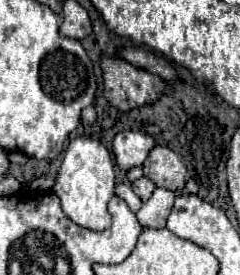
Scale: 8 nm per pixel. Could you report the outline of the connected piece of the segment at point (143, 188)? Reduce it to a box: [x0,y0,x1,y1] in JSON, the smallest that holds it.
[133,178,155,202]

